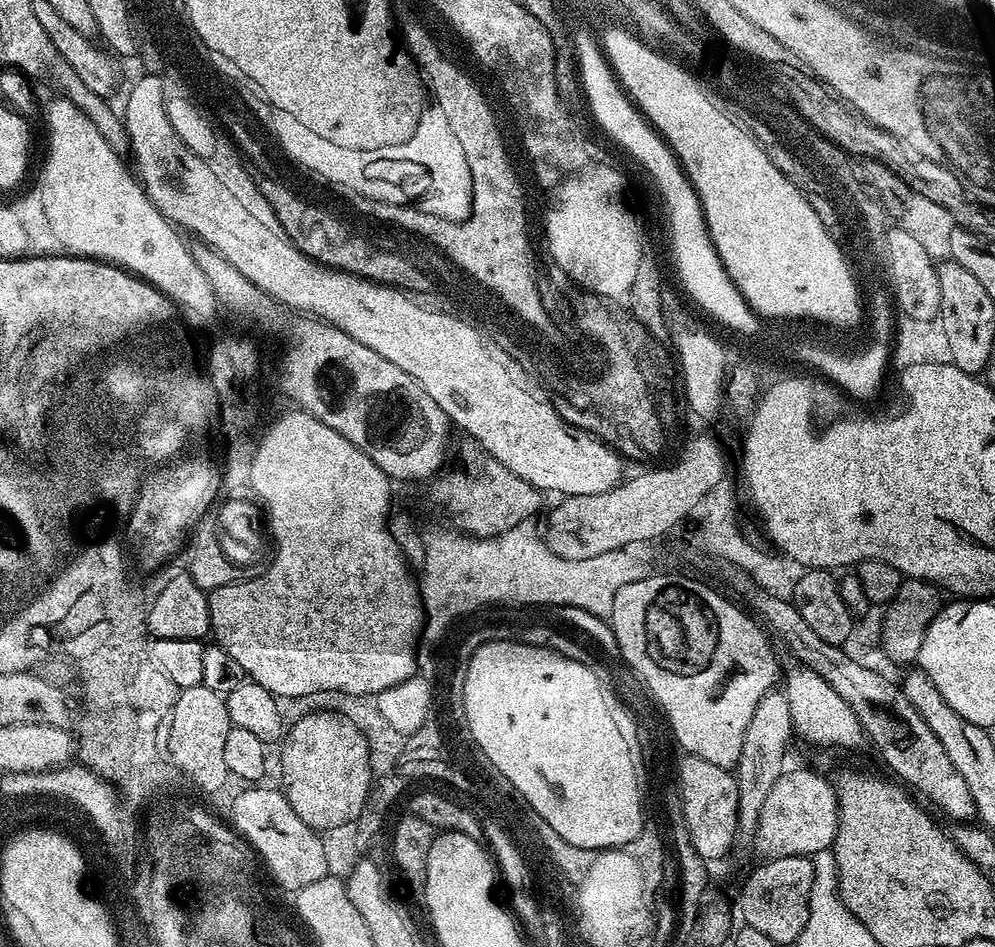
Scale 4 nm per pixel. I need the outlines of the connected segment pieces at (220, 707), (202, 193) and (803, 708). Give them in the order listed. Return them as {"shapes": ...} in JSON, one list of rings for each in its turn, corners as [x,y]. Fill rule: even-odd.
{"shapes":[[[[204,684],[179,689],[167,724],[172,734],[173,756],[188,782],[196,783],[204,792],[216,792],[230,780],[225,763],[225,741],[232,723],[223,695],[207,689]]],[[[144,74],[140,78],[129,90],[128,101],[122,107],[128,152],[144,193],[177,229],[185,233],[193,232],[199,243],[213,248],[231,266],[237,267],[254,286],[260,287],[285,308],[297,314],[311,314],[344,331],[354,341],[362,342],[362,346],[370,347],[387,361],[394,362],[398,370],[406,370],[406,374],[410,374],[410,378],[418,381],[422,390],[426,390],[426,394],[438,402],[455,427],[457,424],[466,435],[473,436],[489,452],[487,455],[491,459],[514,470],[518,478],[530,482],[541,493],[560,492],[561,497],[602,494],[621,483],[621,457],[598,437],[564,421],[556,406],[537,403],[533,396],[528,396],[527,390],[518,387],[518,378],[510,374],[510,366],[500,364],[500,360],[496,360],[496,356],[492,356],[492,352],[480,344],[480,336],[476,336],[472,328],[464,328],[464,324],[456,324],[456,320],[448,320],[448,316],[432,316],[430,310],[412,308],[412,304],[404,300],[407,291],[361,279],[348,272],[335,271],[301,253],[285,235],[278,218],[273,215],[270,202],[258,190],[247,167],[232,176],[232,184],[224,184],[216,172],[208,172],[208,168],[204,168],[196,156],[188,156],[188,152],[180,148],[180,140],[172,136],[172,128],[168,128],[168,120],[164,120],[164,108],[160,108],[160,83],[165,77]]],[[[795,658],[789,659],[788,669],[782,672],[782,690],[790,702],[790,722],[792,723],[792,731],[797,737],[800,736],[808,744],[817,744],[820,748],[860,748],[866,744],[864,735],[864,727],[858,722],[858,718],[854,714],[854,710],[850,710],[850,706],[846,706],[846,702],[842,702],[842,697],[834,690],[834,686],[830,686],[830,682],[826,682],[826,678],[822,678],[822,674],[810,670],[810,666],[806,666],[802,661]]]]}

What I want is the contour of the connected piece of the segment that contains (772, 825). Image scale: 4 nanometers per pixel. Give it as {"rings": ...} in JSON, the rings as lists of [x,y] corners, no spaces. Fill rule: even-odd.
{"rings":[[[789,767],[774,782],[770,794],[766,794],[766,803],[758,818],[754,852],[770,860],[787,856],[811,858],[818,852],[827,852],[836,837],[839,817],[840,802],[836,799],[833,781],[808,768]]]}

